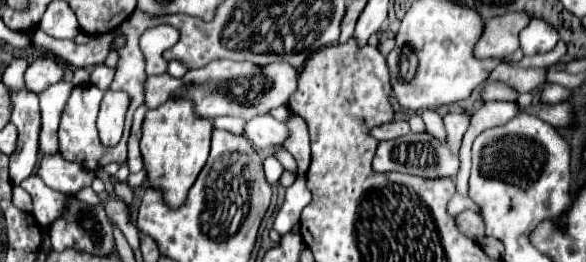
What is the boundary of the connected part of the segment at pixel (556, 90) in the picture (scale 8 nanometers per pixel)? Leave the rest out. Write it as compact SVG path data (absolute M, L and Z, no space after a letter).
M547 84L543 90L543 102L547 102L547 104L563 102L567 96L569 96L569 90L559 84Z

